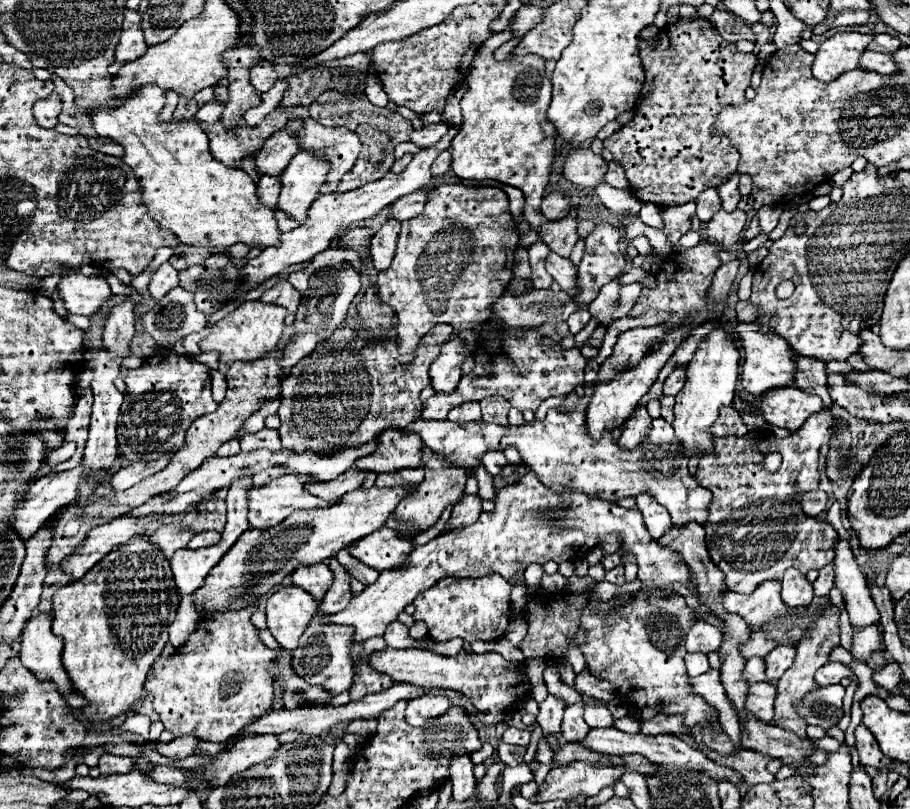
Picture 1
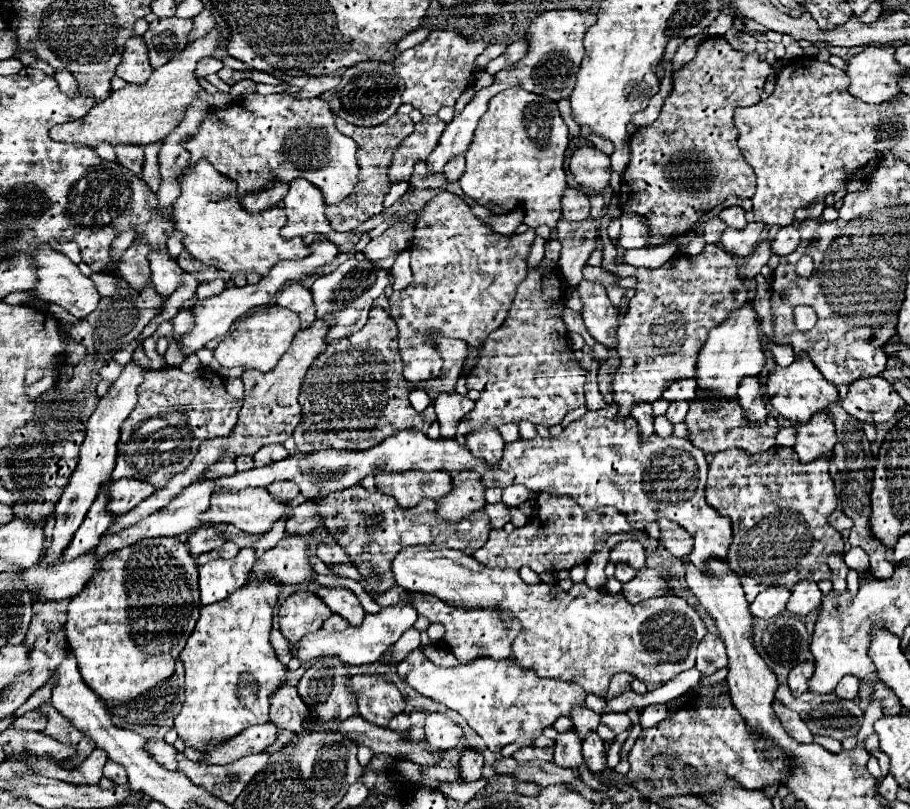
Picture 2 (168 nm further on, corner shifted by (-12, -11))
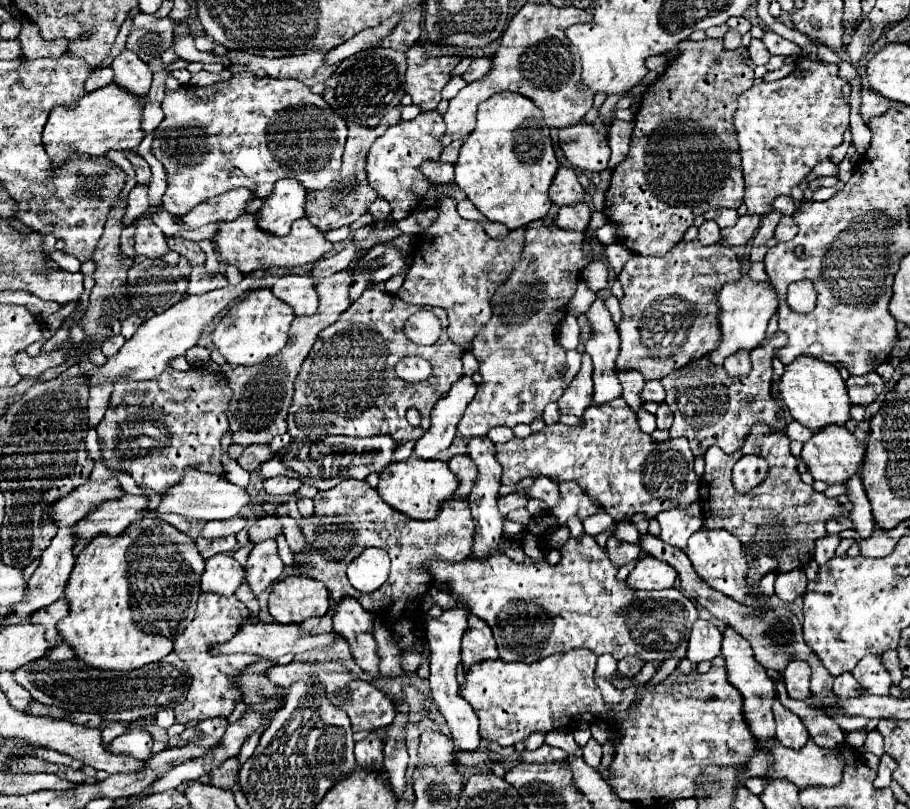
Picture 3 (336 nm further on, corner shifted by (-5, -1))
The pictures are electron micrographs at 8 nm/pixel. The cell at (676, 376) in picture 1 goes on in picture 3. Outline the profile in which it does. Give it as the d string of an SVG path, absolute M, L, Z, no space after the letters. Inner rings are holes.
M661 403L657 411L657 429L669 429L673 423L673 413L669 413L669 405Z

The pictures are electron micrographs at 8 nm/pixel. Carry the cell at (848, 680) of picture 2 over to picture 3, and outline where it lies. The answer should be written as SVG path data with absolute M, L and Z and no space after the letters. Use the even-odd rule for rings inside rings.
M843 673L843 675L835 677L833 693L841 699L851 699L851 697L857 697L861 693L861 685L855 681L855 677L851 673Z

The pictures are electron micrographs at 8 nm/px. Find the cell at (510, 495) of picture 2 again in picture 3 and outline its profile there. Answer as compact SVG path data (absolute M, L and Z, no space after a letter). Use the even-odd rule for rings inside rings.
M537 477L535 483L533 483L533 487L527 489L527 495L545 501L549 509L553 509L559 503L559 499L561 499L559 485L553 483L549 477Z

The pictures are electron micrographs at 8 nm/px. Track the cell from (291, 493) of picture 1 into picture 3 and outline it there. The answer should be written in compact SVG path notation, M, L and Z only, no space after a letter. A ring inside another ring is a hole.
M187 469L179 483L169 487L161 495L161 503L157 507L159 513L177 513L185 519L201 519L201 521L213 521L213 519L229 519L237 513L249 515L251 513L251 499L243 487L237 487L229 483L225 477L201 473L197 469Z

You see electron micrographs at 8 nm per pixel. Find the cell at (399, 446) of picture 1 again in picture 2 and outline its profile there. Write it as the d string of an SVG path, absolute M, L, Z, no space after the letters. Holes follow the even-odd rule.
M404 471L404 473L378 473L376 487L394 495L402 507L414 507L422 497L440 499L452 489L452 477L446 471Z

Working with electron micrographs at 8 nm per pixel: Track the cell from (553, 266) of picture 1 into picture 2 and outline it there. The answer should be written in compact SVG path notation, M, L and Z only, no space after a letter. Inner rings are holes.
M582 279L578 283L578 295L582 301L582 319L588 333L604 343L606 347L616 347L616 327L618 327L618 309L610 303L604 287L596 281Z

